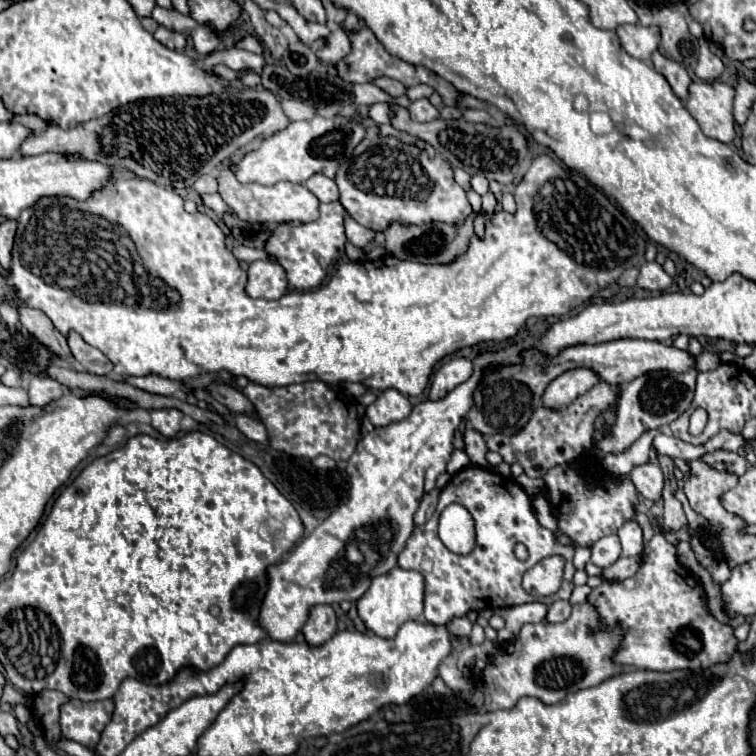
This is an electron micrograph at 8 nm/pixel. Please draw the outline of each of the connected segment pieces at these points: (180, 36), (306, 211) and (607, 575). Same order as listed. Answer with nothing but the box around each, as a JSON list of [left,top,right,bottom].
[[154,27,186,51],[218,151,320,223],[602,557,642,581]]

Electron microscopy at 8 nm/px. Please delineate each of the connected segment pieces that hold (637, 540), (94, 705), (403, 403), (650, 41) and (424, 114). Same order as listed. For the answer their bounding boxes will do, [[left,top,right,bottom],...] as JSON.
[[618,521,644,555],[60,699,114,751],[366,389,412,427],[616,23,660,61],[408,99,438,121]]

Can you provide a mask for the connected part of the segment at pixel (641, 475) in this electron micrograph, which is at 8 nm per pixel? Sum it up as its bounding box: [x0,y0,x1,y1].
[630,461,664,501]

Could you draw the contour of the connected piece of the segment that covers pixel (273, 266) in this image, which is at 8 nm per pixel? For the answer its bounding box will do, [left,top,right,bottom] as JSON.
[246,261,286,299]

